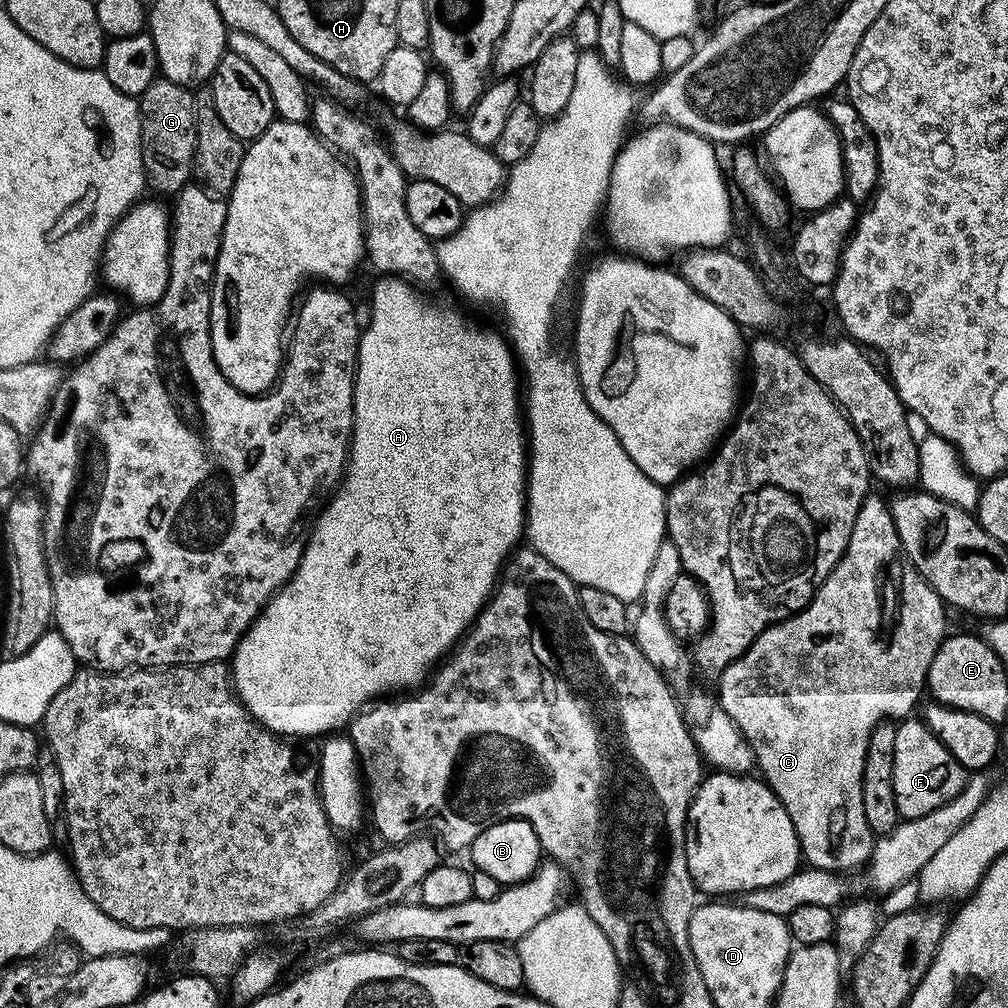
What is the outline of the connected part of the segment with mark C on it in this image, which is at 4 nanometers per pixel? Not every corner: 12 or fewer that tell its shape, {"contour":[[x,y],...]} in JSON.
{"contour":[[868,495],[812,601],[718,703],[803,859],[872,857],[870,734],[911,717],[946,605]]}

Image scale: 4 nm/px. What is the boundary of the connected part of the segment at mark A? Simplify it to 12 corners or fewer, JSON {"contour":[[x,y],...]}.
{"contour":[[372,288],[348,463],[230,657],[277,736],[416,690],[526,532],[505,337]]}

